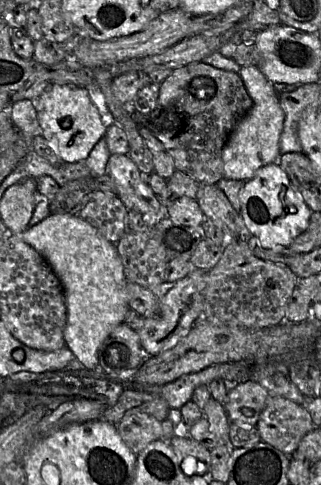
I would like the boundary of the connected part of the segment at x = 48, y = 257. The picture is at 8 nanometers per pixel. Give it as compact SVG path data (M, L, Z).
M51 214L19 235L49 264L65 295L65 346L82 365L81 373L99 373L99 349L112 331L124 323L128 305L127 279L115 244L77 215Z

